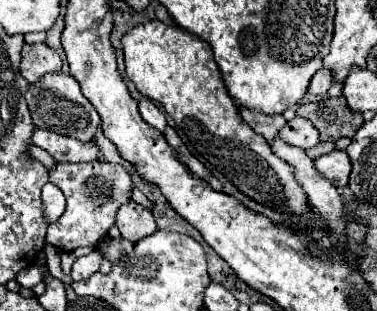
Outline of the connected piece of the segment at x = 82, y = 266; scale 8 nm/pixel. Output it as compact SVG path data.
M94 250L82 258L76 258L74 266L72 266L72 280L82 280L82 278L90 278L92 274L98 272L100 264L104 260L104 254L100 250Z

